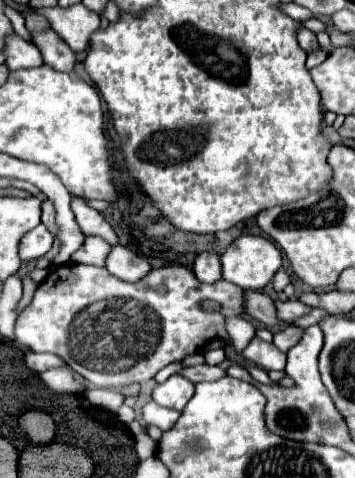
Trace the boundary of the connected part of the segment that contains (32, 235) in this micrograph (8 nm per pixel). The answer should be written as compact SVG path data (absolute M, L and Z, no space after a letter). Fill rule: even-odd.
M40 223L38 227L34 227L32 231L28 231L20 243L20 259L28 261L28 259L38 259L44 253L50 251L54 241L54 235Z

